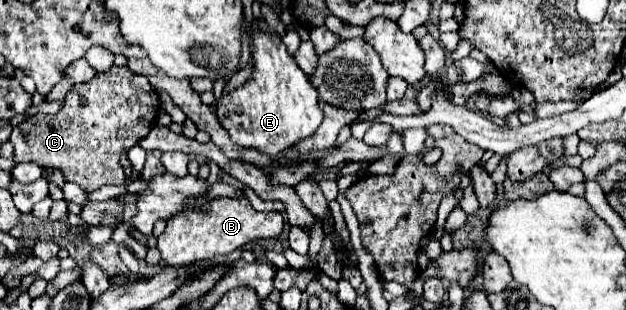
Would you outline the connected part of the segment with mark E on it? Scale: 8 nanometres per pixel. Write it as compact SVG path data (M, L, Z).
M258 18L250 24L250 36L252 76L236 90L222 94L220 100L214 102L214 110L234 142L266 154L278 154L280 150L290 148L296 140L314 134L324 114L318 108L318 92L310 86L308 76L298 70L282 38L278 34L262 32Z

